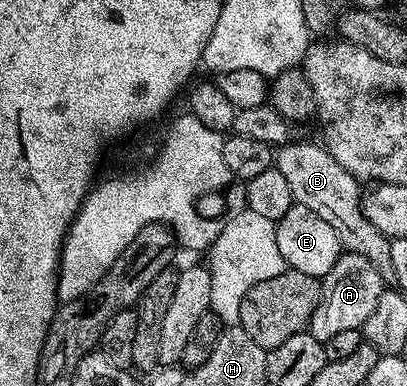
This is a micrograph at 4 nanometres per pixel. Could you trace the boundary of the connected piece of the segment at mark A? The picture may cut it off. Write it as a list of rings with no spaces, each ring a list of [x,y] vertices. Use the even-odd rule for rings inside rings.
[[[342,253],[321,282],[321,299],[311,316],[307,332],[315,336],[315,340],[325,343],[339,332],[361,330],[367,316],[375,312],[375,304],[379,304],[379,296],[387,288],[387,282],[381,278],[384,278],[382,271],[377,270],[375,264],[367,260],[367,256]]]

